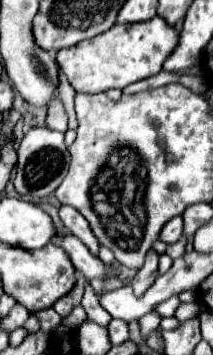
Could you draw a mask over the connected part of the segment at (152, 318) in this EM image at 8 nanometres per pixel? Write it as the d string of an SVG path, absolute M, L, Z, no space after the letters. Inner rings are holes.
M151 311L151 313L147 313L145 317L141 317L141 319L139 319L139 325L141 325L141 335L143 335L143 339L145 339L151 331L159 329L159 323L161 323L161 315L159 315L157 311Z

